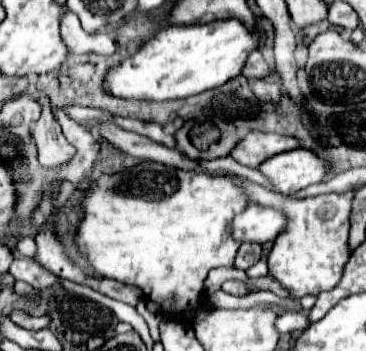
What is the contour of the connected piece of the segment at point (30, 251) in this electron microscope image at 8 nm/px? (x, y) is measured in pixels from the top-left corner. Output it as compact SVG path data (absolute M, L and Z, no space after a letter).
M20 235L18 240L18 249L17 251L31 259L35 258L36 254L36 243L32 237Z

